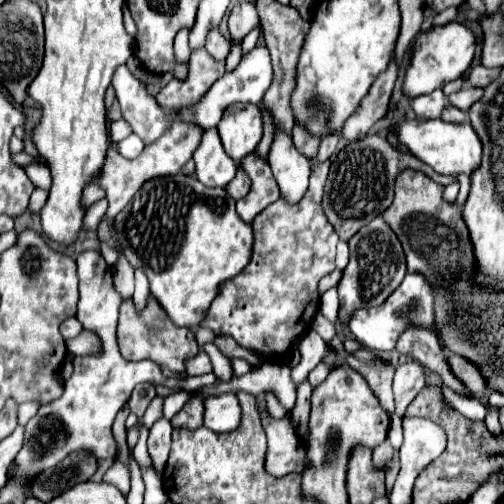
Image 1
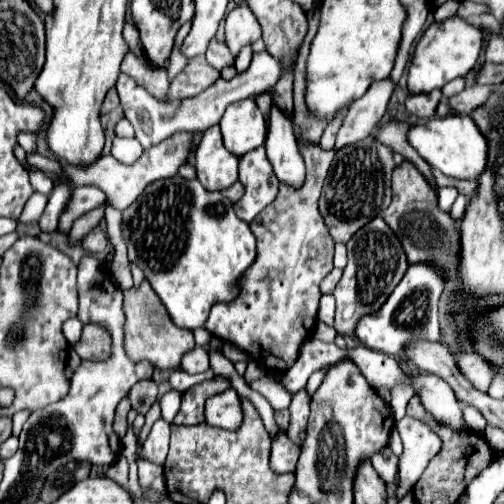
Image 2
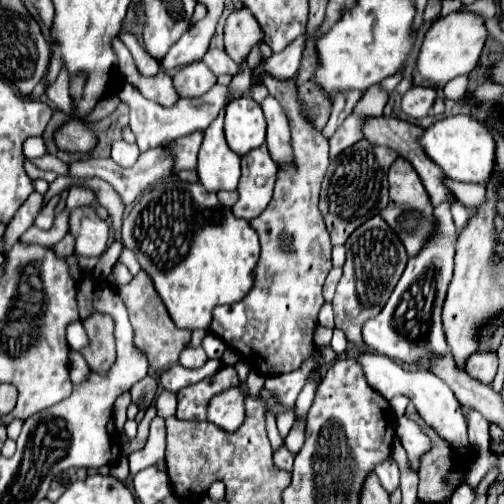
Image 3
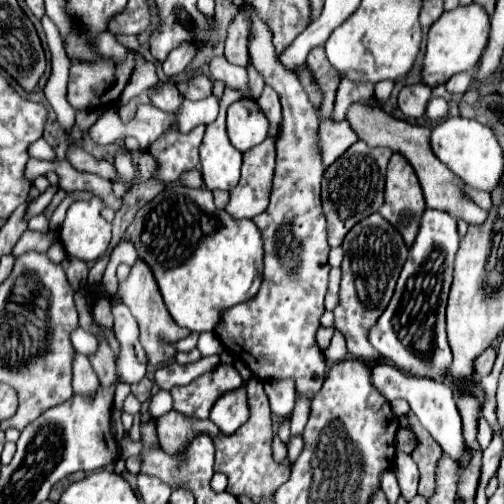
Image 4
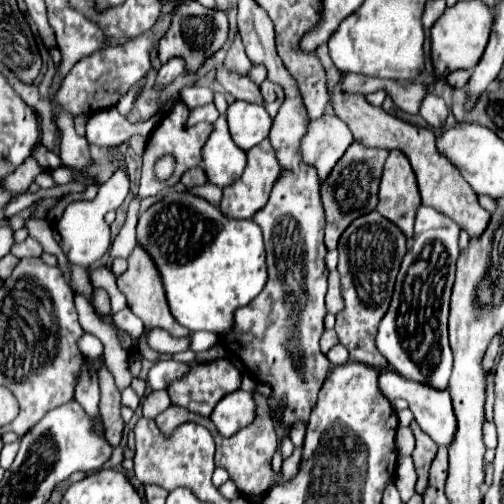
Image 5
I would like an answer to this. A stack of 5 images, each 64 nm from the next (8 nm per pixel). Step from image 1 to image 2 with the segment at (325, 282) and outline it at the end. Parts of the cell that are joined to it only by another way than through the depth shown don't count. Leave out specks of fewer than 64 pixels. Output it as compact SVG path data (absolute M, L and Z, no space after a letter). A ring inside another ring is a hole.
M334 268L334 270L332 270L332 272L322 280L322 284L320 284L322 294L330 294L330 292L334 292L334 288L336 288L336 284L338 284L340 276L342 276L342 270Z

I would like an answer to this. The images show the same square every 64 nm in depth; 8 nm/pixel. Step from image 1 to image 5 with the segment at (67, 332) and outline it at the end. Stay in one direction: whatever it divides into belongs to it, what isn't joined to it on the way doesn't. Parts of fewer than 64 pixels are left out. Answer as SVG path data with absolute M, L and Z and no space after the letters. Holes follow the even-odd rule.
M84 334L78 340L78 348L80 348L80 352L84 354L86 360L94 360L94 358L98 358L102 354L102 342L92 334Z

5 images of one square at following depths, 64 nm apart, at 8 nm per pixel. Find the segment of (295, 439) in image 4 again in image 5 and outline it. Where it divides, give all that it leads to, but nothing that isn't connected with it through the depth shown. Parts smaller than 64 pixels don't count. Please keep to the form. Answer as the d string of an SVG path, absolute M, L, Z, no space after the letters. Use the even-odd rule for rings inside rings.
M294 448L294 452L284 460L284 464L282 464L282 482L290 480L296 474L296 470L300 466L300 456L302 456L302 448Z

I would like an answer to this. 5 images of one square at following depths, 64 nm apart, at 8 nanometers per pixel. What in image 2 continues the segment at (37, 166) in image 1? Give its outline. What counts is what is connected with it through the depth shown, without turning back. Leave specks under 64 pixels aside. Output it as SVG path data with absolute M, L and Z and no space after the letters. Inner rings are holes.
M34 170L34 172L30 172L30 183L32 186L34 186L35 191L48 196L54 187L53 180L44 174L44 172L40 172L40 170Z

